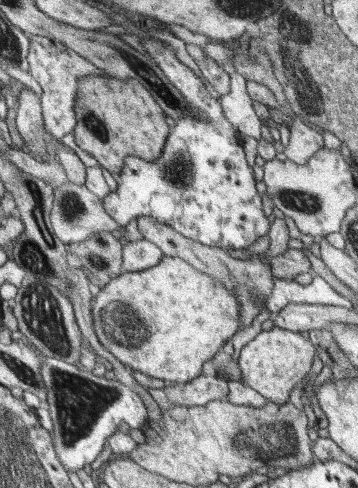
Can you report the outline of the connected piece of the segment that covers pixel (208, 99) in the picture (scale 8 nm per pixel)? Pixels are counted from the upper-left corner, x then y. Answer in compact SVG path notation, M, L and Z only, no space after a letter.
M152 36L150 40L139 39L139 43L146 50L147 57L155 62L186 96L187 108L191 115L175 120L176 125L159 160L149 162L139 156L128 156L125 159L117 189L103 198L105 210L122 226L127 226L138 216L155 217L159 222L172 226L183 236L207 246L242 249L255 244L261 236L265 236L271 230L271 220L265 216L261 194L257 193L253 167L249 166L241 145L240 132L225 117L225 108L220 99L213 98L207 92L199 75L183 64L166 42Z

